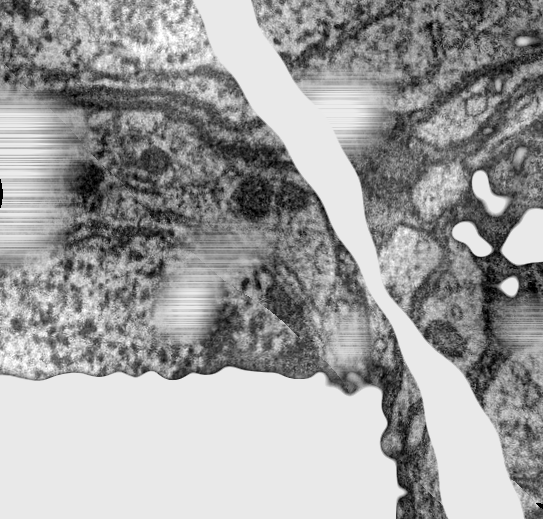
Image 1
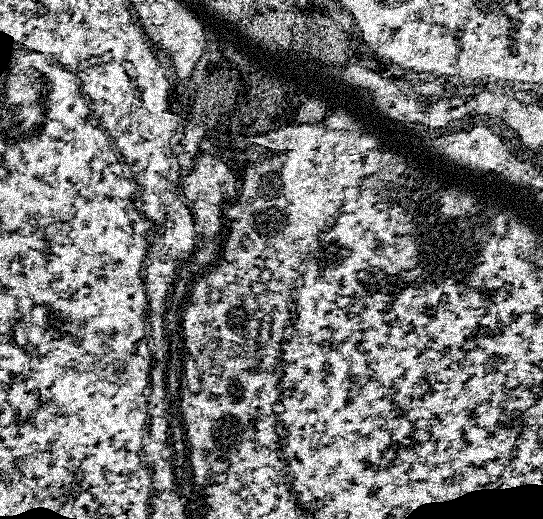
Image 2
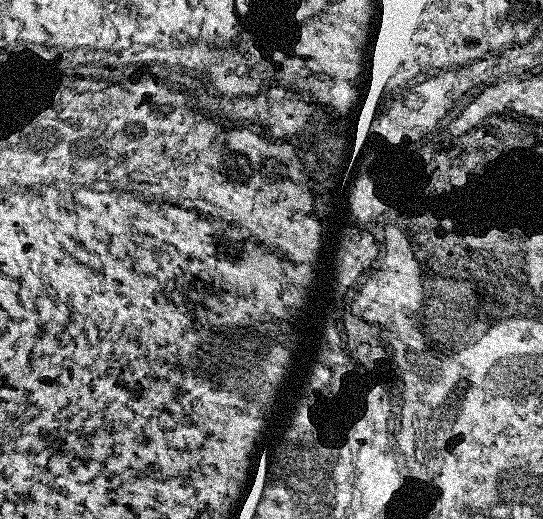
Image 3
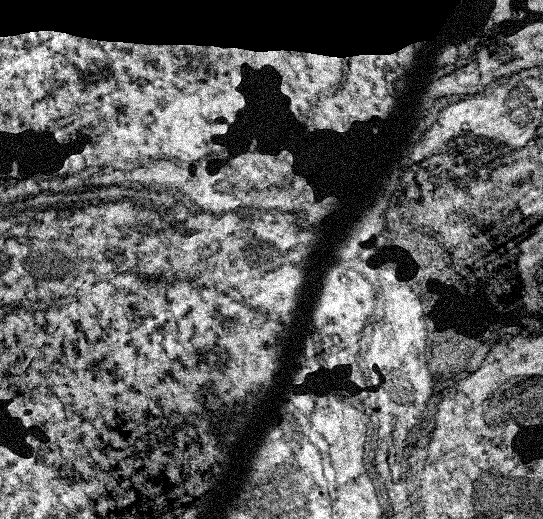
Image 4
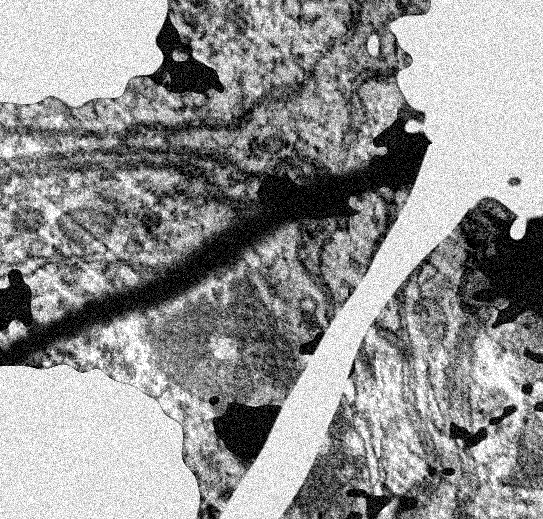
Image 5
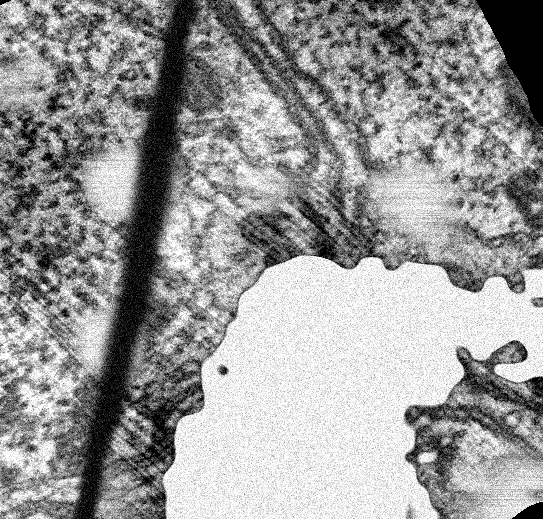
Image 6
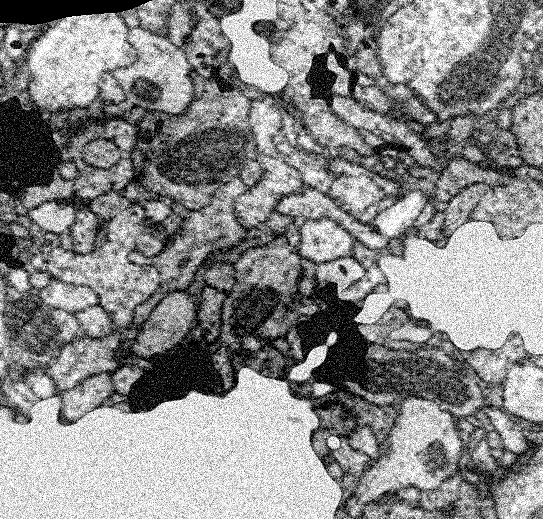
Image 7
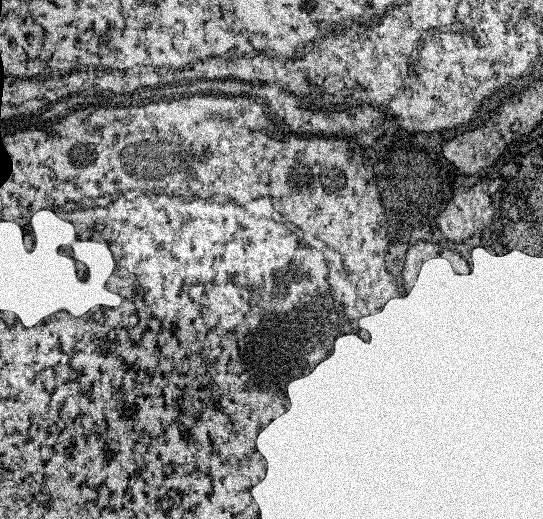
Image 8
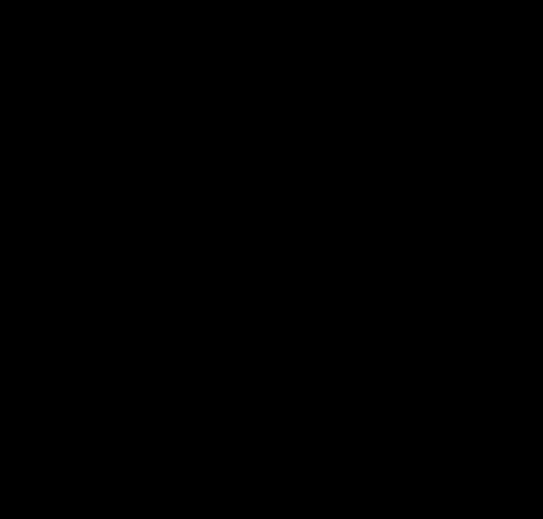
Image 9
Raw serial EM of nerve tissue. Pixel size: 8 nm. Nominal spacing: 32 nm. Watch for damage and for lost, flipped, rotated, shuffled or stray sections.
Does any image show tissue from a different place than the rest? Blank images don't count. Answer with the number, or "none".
7

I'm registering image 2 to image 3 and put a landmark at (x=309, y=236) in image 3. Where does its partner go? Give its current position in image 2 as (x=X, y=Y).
(x=292, y=137)

